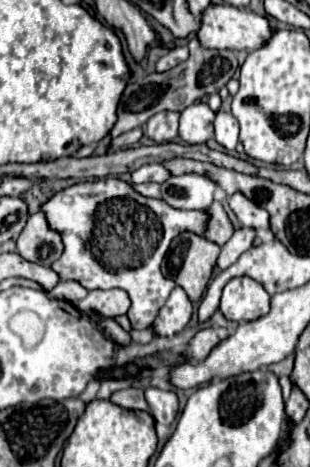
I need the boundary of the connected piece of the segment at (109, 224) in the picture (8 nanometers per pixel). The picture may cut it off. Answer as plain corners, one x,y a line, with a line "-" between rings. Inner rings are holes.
106,177
98,181
86,181
76,183
72,187
66,187
58,193
54,193
46,203
42,203
42,211
46,215
46,221
50,229
58,231
62,235
64,253
58,261
54,261
52,269
58,273
62,281
76,281
88,291
92,289
124,289
130,295
130,309
128,319
132,323
132,329
146,329
154,321
158,309
166,303
170,291
176,287
174,281
166,279
160,271
160,265
164,261
164,255
176,235
182,231
194,231
198,235
206,233
210,215
206,211
180,211
170,205
166,205
162,199
148,199
134,191
134,187
126,181
120,181
116,177

